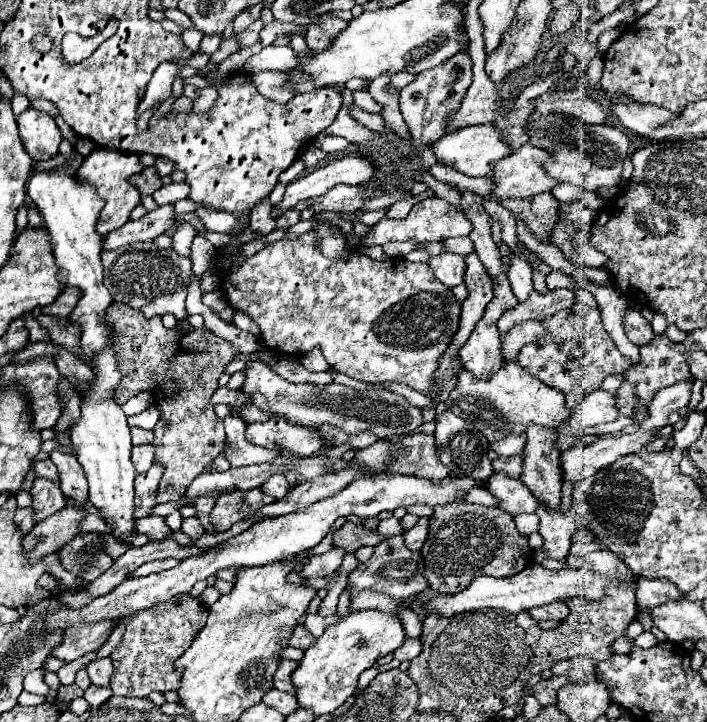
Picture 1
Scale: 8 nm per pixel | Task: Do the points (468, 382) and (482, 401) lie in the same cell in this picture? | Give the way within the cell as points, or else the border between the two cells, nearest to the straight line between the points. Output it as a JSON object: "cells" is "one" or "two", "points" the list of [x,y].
{"cells":"one","points":[[473,391]]}

